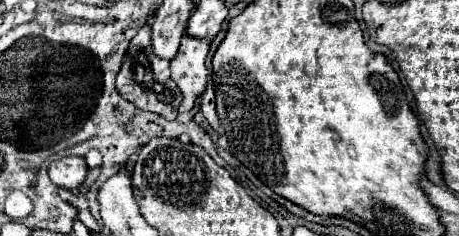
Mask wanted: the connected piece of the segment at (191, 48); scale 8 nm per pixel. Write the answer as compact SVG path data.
M188 35L182 37L180 49L176 59L172 59L172 79L182 91L180 109L188 113L198 97L206 91L208 83L208 69L206 69L206 55L210 51L210 43L206 39L192 39Z

